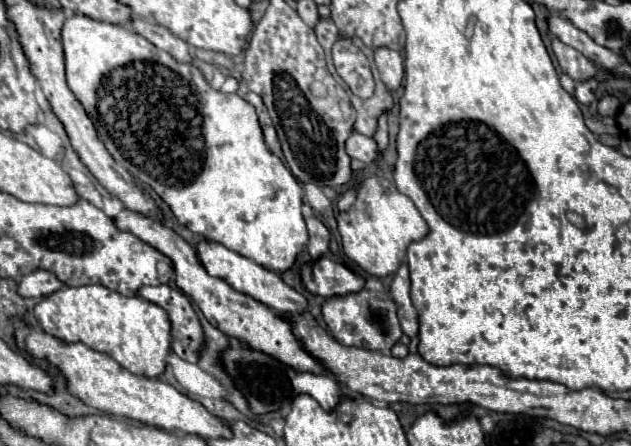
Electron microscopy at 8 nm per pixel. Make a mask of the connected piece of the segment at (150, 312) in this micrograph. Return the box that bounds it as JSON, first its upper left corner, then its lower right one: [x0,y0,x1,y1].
[35,285,171,377]

